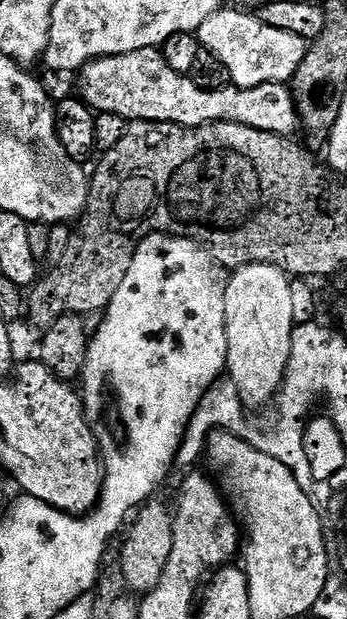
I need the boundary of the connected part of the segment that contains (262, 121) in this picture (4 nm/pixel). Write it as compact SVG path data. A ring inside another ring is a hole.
M143 48L126 54L108 54L106 58L96 58L85 63L80 71L81 90L86 102L94 111L114 114L126 120L141 119L149 122L173 122L181 126L203 126L208 122L234 122L251 128L259 128L272 134L296 135L299 130L297 106L293 102L292 89L284 82L264 82L255 88L238 88L232 84L218 90L204 90L192 78L175 72L167 64L164 53L157 48Z

